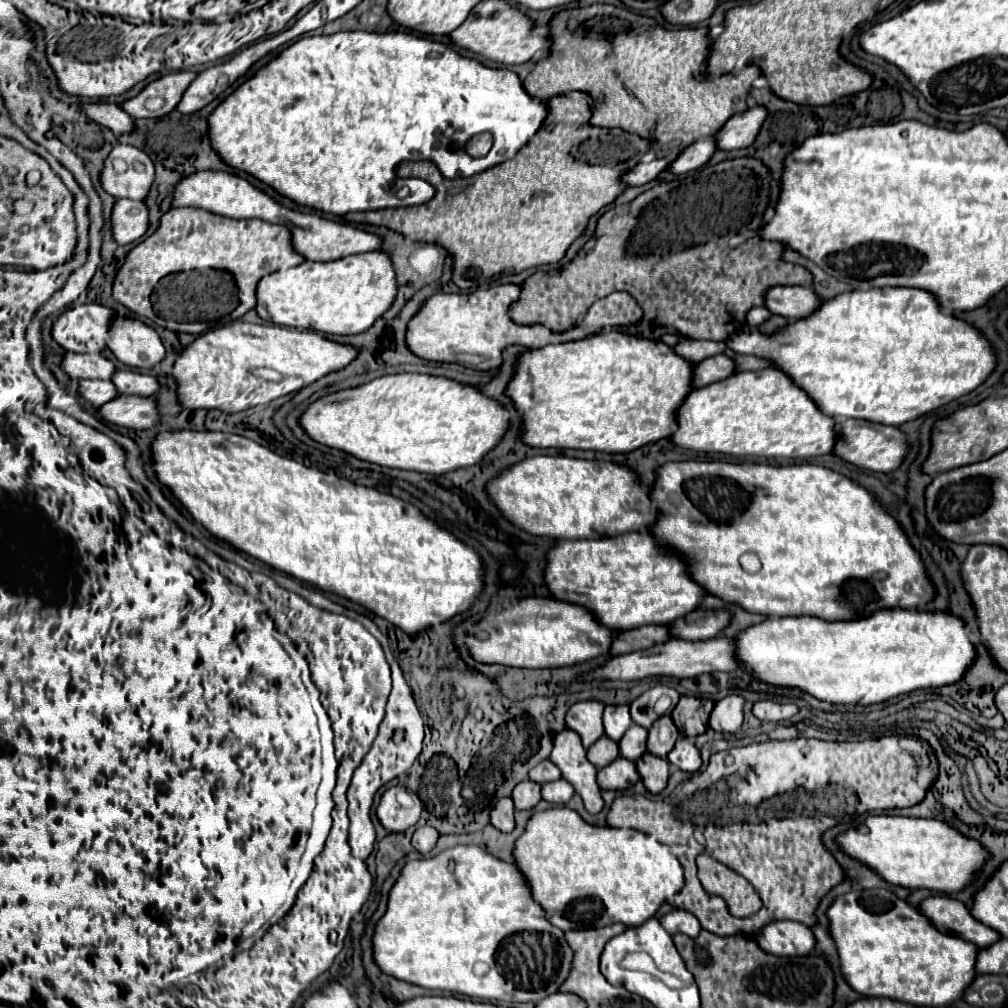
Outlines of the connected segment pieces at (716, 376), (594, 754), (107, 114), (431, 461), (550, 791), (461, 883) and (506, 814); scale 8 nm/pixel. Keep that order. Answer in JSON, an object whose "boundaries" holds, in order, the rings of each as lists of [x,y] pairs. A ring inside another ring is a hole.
{"boundaries":[[[[713,355],[701,363],[697,363],[697,379],[695,383],[701,383],[701,387],[707,387],[711,383],[723,381],[731,377],[737,371],[737,363],[727,355]]],[[[603,735],[597,743],[593,743],[593,747],[587,749],[587,755],[589,755],[589,761],[601,769],[619,757],[619,743]]],[[[93,103],[93,105],[83,105],[83,111],[95,123],[109,127],[117,137],[131,135],[137,129],[135,119],[127,111],[123,111],[119,105],[113,105],[113,103]]],[[[401,373],[379,377],[367,385],[337,391],[323,397],[303,413],[301,425],[311,439],[351,453],[357,459],[365,459],[395,469],[443,475],[455,469],[473,467],[481,463],[485,455],[491,453],[509,431],[509,411],[475,385],[435,375]]],[[[559,779],[559,781],[545,783],[543,789],[541,789],[541,795],[543,795],[545,801],[549,801],[553,805],[565,805],[575,795],[575,789],[573,789],[573,785],[569,781]]],[[[457,845],[435,857],[407,861],[407,865],[401,871],[401,877],[397,879],[395,887],[389,893],[387,913],[375,929],[373,955],[377,965],[385,973],[401,981],[409,981],[413,985],[461,993],[483,1001],[519,1001],[519,1003],[539,1003],[547,995],[557,993],[563,981],[569,977],[571,971],[569,967],[573,961],[573,951],[565,941],[565,933],[555,925],[551,925],[551,921],[545,915],[545,909],[533,899],[531,885],[525,873],[517,867],[517,863],[501,861],[477,845]],[[525,931],[537,931],[539,935],[551,937],[553,941],[557,941],[561,949],[561,953],[555,957],[557,959],[557,965],[553,967],[555,973],[553,977],[547,979],[547,983],[541,981],[533,985],[529,977],[527,981],[525,979],[513,981],[511,977],[505,977],[513,975],[513,971],[517,973],[517,951],[505,949],[503,939],[507,941],[511,935]]],[[[501,799],[501,803],[497,803],[497,807],[491,811],[491,823],[503,833],[511,833],[515,829],[515,803],[513,803],[513,799]]]]}

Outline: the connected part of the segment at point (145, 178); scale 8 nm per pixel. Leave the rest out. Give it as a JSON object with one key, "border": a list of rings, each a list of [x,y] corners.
{"border":[[[115,145],[101,173],[103,189],[113,197],[145,201],[155,181],[153,159],[131,145]]]}

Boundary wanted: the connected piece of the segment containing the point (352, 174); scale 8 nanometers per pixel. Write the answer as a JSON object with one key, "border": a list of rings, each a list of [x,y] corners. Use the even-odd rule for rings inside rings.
{"border":[[[353,31],[353,33],[335,33],[335,35],[321,35],[321,37],[305,37],[299,39],[297,43],[293,43],[289,49],[285,49],[277,59],[269,61],[261,71],[257,71],[251,79],[247,79],[243,85],[239,85],[239,89],[229,95],[211,115],[209,115],[209,133],[213,135],[213,145],[217,147],[217,151],[221,151],[221,157],[231,165],[237,167],[245,173],[251,173],[253,177],[261,179],[263,183],[271,185],[273,189],[277,189],[281,195],[293,199],[299,205],[309,205],[315,209],[321,209],[325,213],[335,213],[335,215],[347,215],[353,211],[371,211],[371,209],[385,209],[385,207],[407,207],[407,205],[421,205],[427,203],[429,199],[435,197],[435,187],[429,185],[423,179],[399,179],[397,177],[397,165],[401,165],[403,161],[419,161],[419,159],[429,159],[433,161],[441,175],[445,179],[457,179],[457,175],[461,173],[461,177],[473,177],[477,173],[483,173],[499,163],[503,163],[505,159],[515,157],[525,143],[531,141],[531,137],[541,129],[543,121],[549,115],[549,105],[543,99],[533,97],[531,93],[527,93],[523,79],[509,71],[509,69],[495,69],[495,67],[487,67],[483,63],[479,63],[477,59],[469,59],[469,57],[461,57],[457,51],[453,51],[449,45],[439,43],[439,41],[431,41],[425,37],[415,37],[411,33],[369,33],[369,31]],[[483,131],[491,131],[495,141],[491,147],[491,153],[487,153],[485,157],[471,157],[465,151],[467,141]],[[401,187],[409,189],[409,195],[399,199],[397,191]]]}

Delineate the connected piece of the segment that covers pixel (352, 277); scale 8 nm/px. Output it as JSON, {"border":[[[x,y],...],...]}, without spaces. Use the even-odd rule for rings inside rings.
{"border":[[[383,251],[357,253],[337,261],[305,261],[261,279],[257,287],[257,313],[261,319],[331,335],[363,333],[391,309],[399,281],[391,255]]]}

